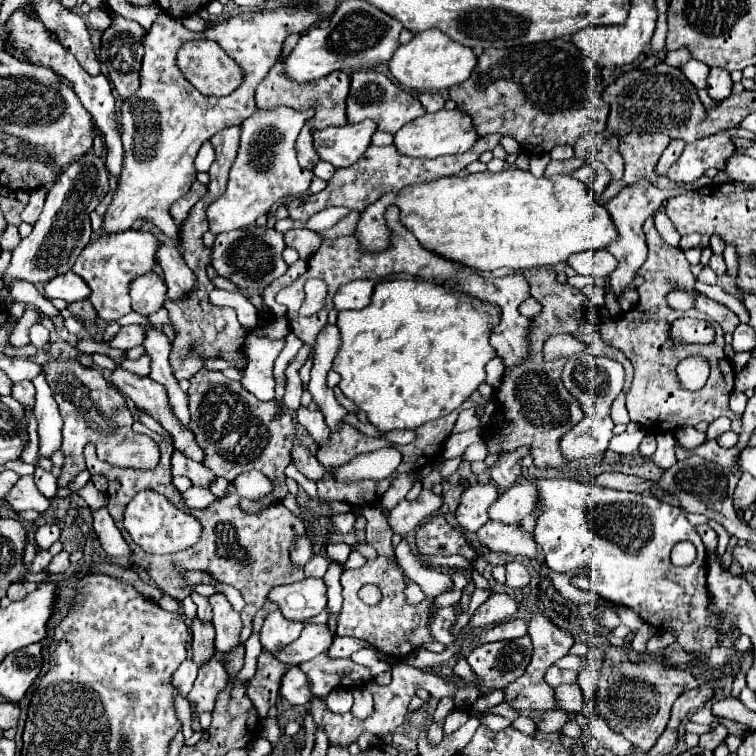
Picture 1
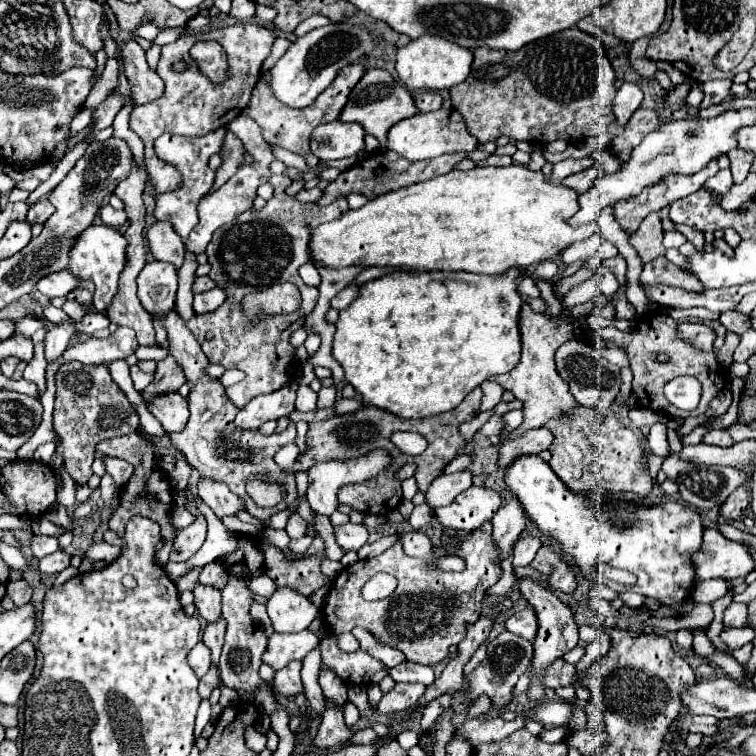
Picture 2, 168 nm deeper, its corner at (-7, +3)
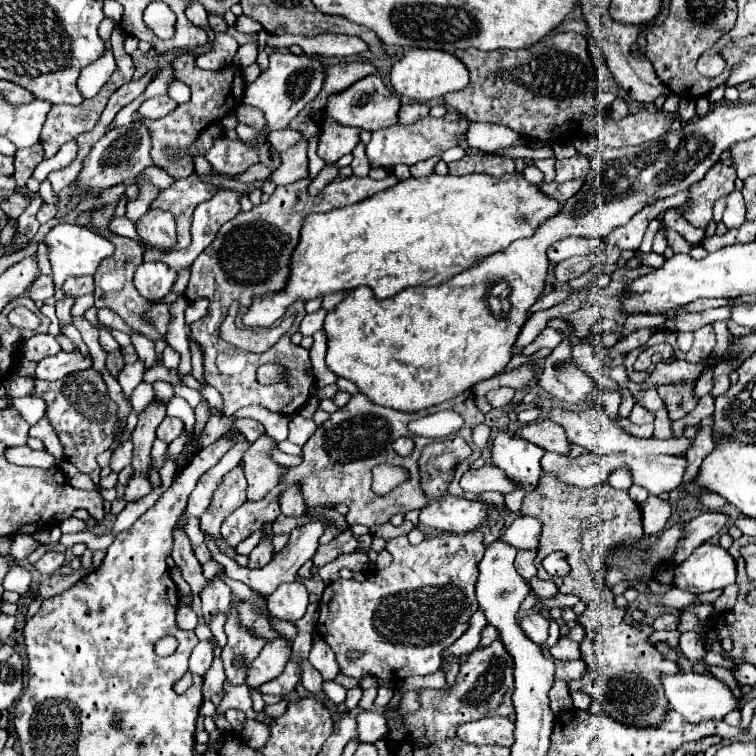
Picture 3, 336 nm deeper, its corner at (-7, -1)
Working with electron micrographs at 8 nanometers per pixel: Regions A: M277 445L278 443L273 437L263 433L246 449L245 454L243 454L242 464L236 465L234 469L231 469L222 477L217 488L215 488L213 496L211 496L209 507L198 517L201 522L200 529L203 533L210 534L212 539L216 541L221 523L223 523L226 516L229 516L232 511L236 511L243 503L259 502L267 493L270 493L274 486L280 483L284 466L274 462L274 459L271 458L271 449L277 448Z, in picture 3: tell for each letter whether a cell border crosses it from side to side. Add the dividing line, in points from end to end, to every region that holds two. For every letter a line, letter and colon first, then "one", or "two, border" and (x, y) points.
A: two, border (242, 464), (243, 476), (246, 481), (245, 495), (247, 501)

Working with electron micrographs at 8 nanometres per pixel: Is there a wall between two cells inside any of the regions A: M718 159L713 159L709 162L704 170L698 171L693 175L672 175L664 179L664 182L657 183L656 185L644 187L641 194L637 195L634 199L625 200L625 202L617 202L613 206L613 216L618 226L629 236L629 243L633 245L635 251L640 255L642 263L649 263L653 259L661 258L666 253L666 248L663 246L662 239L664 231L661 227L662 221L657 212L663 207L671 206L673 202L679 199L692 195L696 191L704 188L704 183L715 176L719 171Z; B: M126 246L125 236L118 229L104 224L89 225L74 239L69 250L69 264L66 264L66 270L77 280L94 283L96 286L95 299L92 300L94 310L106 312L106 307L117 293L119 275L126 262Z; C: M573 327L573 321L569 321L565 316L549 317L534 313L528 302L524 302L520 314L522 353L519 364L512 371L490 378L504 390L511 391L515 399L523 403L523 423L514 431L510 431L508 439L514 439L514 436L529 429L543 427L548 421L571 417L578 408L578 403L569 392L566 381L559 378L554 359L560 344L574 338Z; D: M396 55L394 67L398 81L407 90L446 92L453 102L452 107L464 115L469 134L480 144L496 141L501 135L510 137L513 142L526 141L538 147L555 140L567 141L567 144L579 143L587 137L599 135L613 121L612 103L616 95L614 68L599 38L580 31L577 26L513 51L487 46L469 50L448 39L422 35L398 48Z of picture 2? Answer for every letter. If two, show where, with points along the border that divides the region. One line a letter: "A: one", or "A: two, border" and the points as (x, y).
A: two, border (656, 212), (650, 213), (640, 223), (637, 230), (629, 236)
B: one
C: one
D: two, border (472, 50), (473, 57), (467, 76), (460, 83), (454, 84), (445, 91)

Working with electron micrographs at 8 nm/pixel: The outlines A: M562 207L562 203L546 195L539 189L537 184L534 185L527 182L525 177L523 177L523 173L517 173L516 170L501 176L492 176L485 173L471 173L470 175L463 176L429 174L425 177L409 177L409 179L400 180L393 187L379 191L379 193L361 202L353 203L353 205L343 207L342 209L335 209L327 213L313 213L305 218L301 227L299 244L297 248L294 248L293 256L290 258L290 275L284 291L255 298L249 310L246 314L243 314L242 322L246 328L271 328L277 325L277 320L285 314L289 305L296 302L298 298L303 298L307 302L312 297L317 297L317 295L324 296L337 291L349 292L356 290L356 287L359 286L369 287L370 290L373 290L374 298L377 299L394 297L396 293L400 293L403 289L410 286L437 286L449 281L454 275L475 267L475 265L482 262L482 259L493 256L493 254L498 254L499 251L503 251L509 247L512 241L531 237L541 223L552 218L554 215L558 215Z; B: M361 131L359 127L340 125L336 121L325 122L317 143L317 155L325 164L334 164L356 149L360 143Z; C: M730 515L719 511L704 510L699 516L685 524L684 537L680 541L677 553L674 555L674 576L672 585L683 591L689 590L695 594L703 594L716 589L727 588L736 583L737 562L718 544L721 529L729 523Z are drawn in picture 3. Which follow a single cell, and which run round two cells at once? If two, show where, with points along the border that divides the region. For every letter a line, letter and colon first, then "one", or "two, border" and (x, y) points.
A: one
B: one
C: two, border (714, 540), (704, 540), (683, 562), (674, 565)

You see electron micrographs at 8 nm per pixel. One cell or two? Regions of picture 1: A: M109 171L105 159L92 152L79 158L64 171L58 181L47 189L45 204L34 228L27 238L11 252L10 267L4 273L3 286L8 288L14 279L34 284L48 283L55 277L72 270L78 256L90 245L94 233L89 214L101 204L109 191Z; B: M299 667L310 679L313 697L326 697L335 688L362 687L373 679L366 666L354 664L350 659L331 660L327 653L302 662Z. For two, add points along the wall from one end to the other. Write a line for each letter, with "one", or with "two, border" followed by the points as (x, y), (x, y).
A: one
B: one

